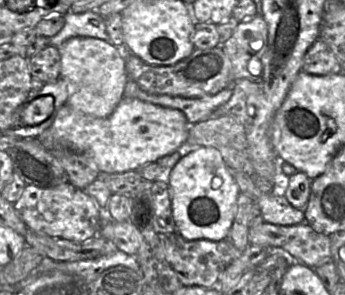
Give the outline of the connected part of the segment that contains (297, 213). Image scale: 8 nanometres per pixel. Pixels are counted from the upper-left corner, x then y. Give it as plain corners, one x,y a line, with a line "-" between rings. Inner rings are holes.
271,192
262,193
258,197
262,216
265,222
278,225
296,225
305,222
302,209
293,207
285,196

